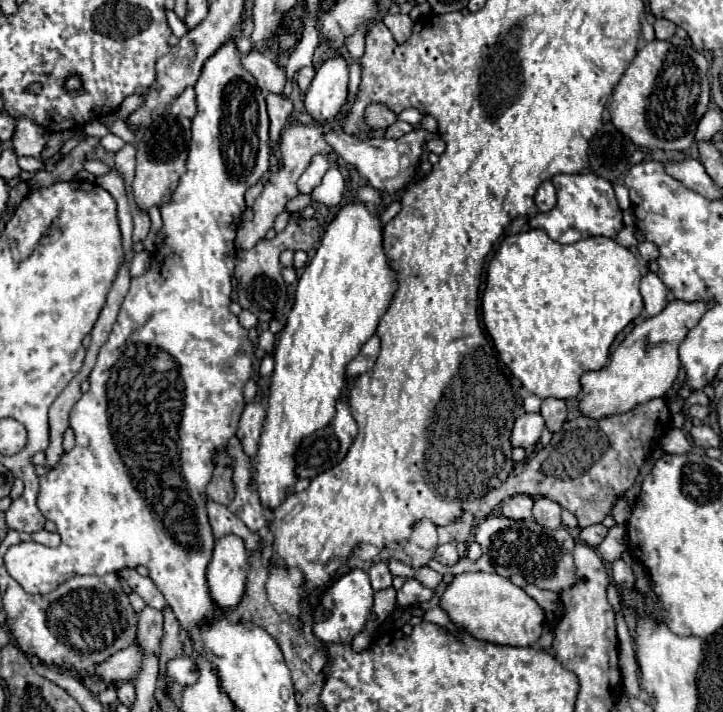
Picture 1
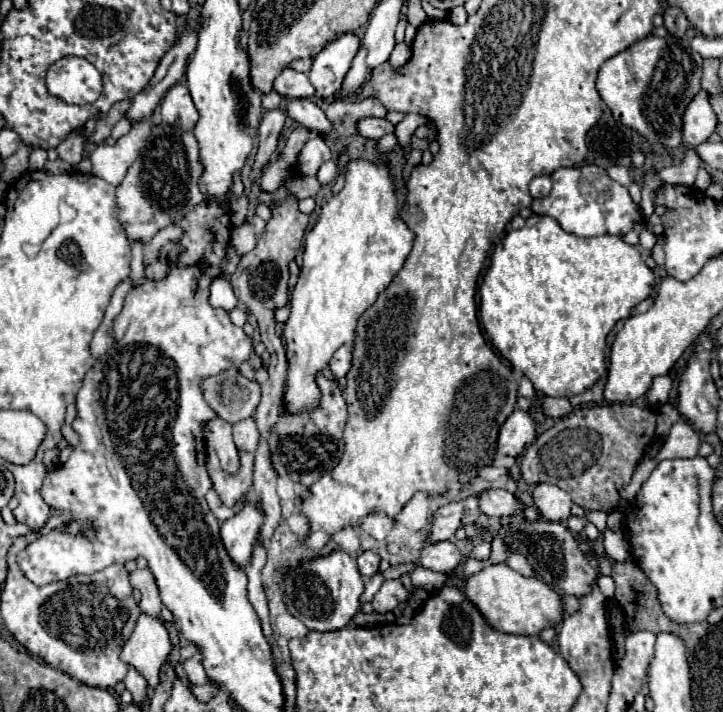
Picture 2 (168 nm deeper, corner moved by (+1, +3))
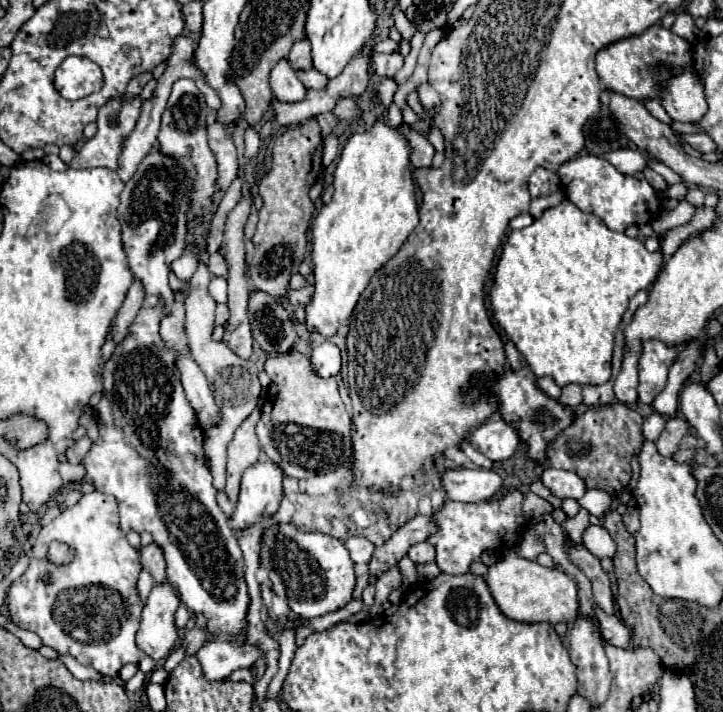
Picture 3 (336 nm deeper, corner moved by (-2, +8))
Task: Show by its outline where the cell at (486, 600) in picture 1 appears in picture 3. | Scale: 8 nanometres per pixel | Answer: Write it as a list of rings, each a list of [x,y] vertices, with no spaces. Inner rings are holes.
[[[515,548],[505,550],[501,560],[489,566],[485,582],[499,610],[517,622],[573,622],[577,618],[577,588],[575,582],[557,568],[543,568],[533,560],[521,558]]]

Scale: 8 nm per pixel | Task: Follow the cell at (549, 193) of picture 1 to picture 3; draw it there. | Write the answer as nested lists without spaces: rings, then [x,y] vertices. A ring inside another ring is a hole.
[[[537,168],[531,178],[529,178],[529,194],[531,198],[537,198],[537,196],[547,196],[547,194],[553,194],[559,190],[559,176],[551,170],[545,170],[545,168]]]

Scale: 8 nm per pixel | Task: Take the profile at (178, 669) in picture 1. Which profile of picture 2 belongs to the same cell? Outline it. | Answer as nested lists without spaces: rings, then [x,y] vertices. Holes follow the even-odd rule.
[[[190,657],[190,659],[186,659],[186,661],[184,661],[184,671],[186,671],[188,681],[190,681],[192,685],[206,685],[206,683],[208,683],[208,675],[206,675],[206,671],[204,671],[204,667],[202,667],[200,657]]]

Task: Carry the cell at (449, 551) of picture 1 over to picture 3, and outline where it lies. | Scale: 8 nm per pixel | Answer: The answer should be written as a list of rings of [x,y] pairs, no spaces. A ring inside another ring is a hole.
[[[421,542],[409,548],[407,556],[415,562],[415,564],[427,564],[435,560],[435,546],[431,542]]]

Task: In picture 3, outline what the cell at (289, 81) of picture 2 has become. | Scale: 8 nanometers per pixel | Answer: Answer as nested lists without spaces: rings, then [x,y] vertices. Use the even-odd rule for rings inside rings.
[[[311,68],[311,70],[297,70],[295,74],[299,76],[299,80],[301,80],[301,84],[305,88],[317,88],[317,90],[321,90],[321,88],[327,86],[327,78],[321,72],[317,72],[315,68]]]

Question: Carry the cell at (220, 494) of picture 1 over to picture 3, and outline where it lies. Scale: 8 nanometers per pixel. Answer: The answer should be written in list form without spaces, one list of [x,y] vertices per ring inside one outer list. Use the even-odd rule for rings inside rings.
[[[255,408],[245,420],[243,424],[235,430],[233,440],[229,442],[229,456],[227,456],[227,486],[225,486],[225,494],[229,496],[229,500],[235,504],[237,496],[239,496],[239,486],[241,486],[241,478],[243,472],[251,466],[257,464],[257,458],[260,454],[260,444],[255,434],[255,426],[261,418],[261,410]]]

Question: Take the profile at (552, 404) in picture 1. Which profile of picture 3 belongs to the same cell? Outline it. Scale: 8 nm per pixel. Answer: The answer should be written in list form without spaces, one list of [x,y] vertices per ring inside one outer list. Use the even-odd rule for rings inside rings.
[[[567,384],[561,388],[559,402],[569,408],[577,408],[581,404],[581,386],[579,384]]]

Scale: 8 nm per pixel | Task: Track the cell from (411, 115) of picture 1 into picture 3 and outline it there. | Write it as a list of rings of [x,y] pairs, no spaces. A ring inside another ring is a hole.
[[[383,78],[383,80],[381,80],[381,84],[379,84],[379,94],[381,94],[381,102],[383,102],[385,110],[391,108],[391,102],[393,102],[393,94],[395,94],[395,90],[397,90],[395,80],[391,80],[391,78]]]

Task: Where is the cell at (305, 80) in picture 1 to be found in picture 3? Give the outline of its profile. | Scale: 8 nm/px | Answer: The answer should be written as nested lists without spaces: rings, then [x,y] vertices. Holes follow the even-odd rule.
[[[299,40],[293,46],[287,60],[289,60],[291,68],[295,68],[295,70],[311,70],[313,62],[311,62],[311,44],[309,44],[309,40]]]

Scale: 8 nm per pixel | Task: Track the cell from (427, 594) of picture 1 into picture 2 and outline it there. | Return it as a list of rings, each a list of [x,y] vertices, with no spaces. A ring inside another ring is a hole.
[[[388,579],[382,583],[378,593],[374,595],[371,604],[376,613],[388,613],[392,611],[400,601],[406,601],[410,597],[410,589],[406,589],[400,579]]]

